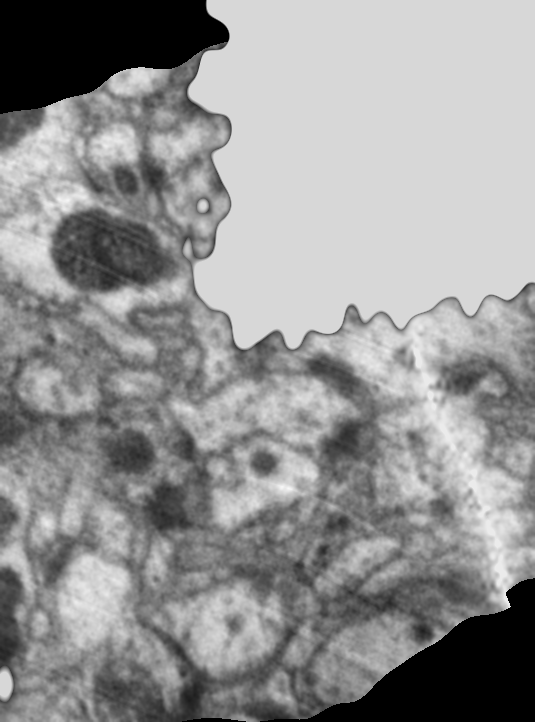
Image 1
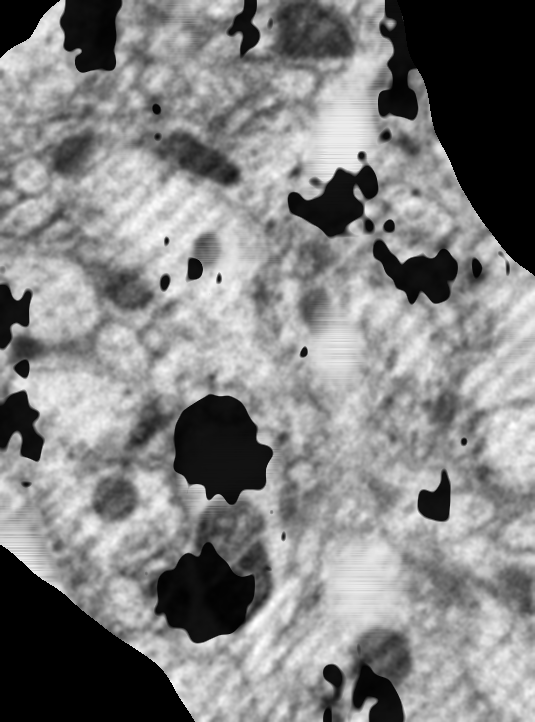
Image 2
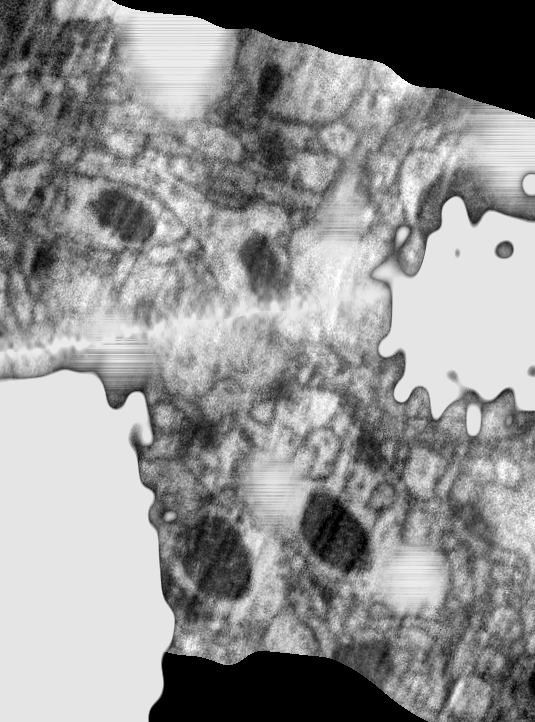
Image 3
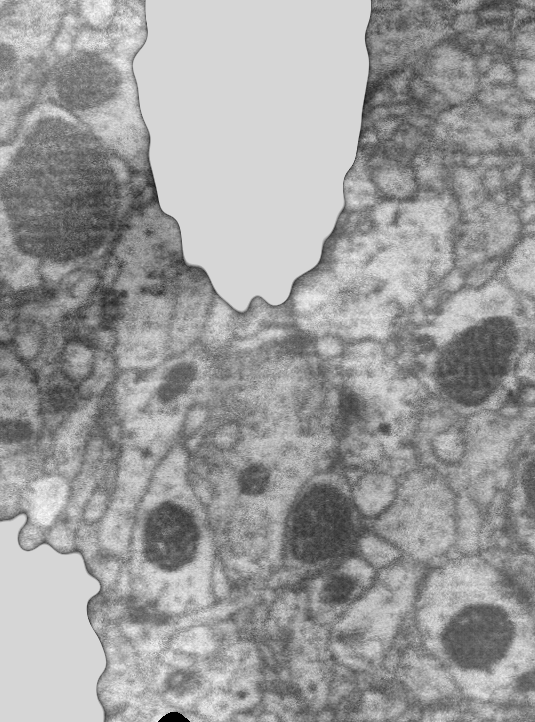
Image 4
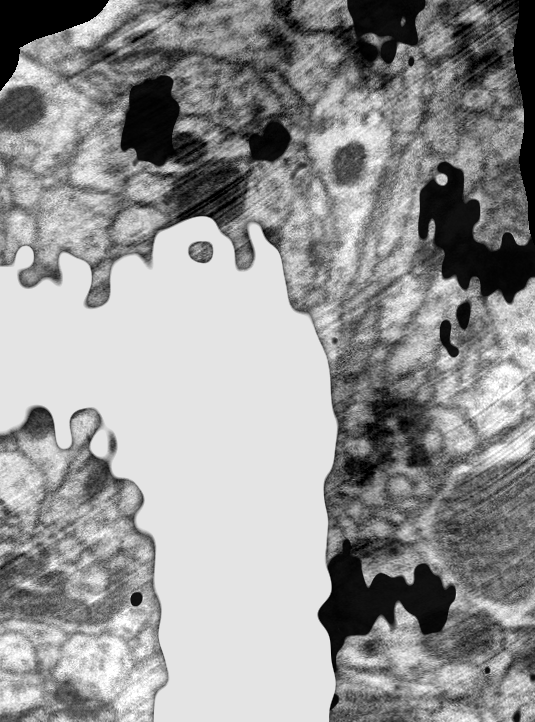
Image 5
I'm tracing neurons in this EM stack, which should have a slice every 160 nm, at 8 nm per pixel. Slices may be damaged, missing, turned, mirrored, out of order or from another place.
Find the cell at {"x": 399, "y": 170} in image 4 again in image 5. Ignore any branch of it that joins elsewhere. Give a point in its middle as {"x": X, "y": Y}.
{"x": 138, "y": 544}

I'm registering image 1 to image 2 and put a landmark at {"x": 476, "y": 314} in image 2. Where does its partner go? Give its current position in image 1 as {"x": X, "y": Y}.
{"x": 225, "y": 577}

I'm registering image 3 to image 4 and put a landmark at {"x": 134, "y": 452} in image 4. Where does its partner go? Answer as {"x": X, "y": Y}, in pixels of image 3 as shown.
{"x": 208, "y": 209}

